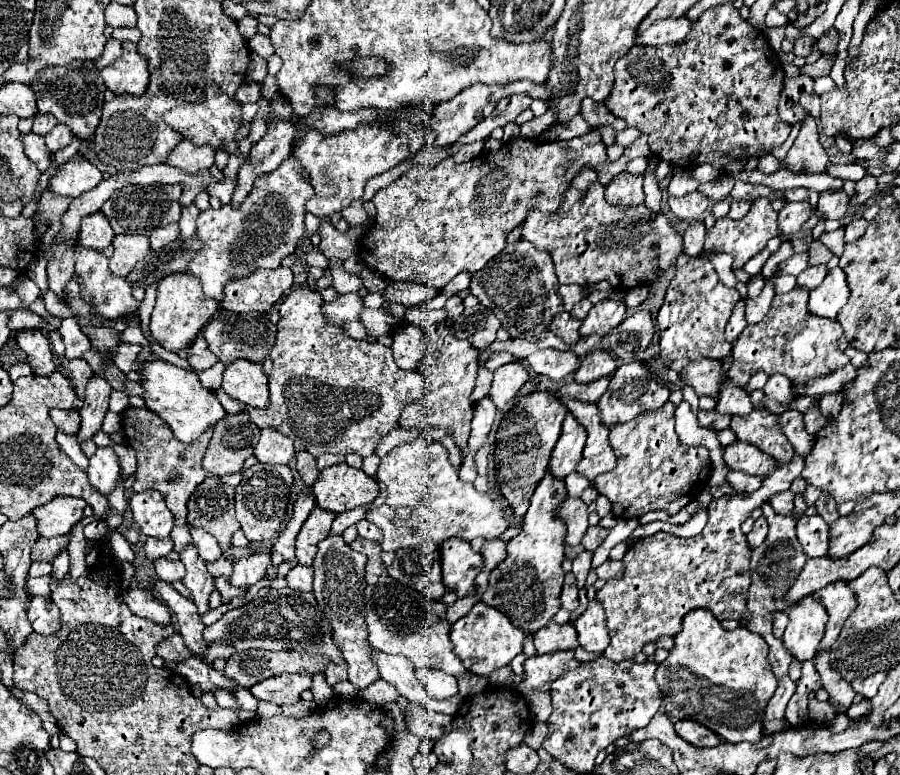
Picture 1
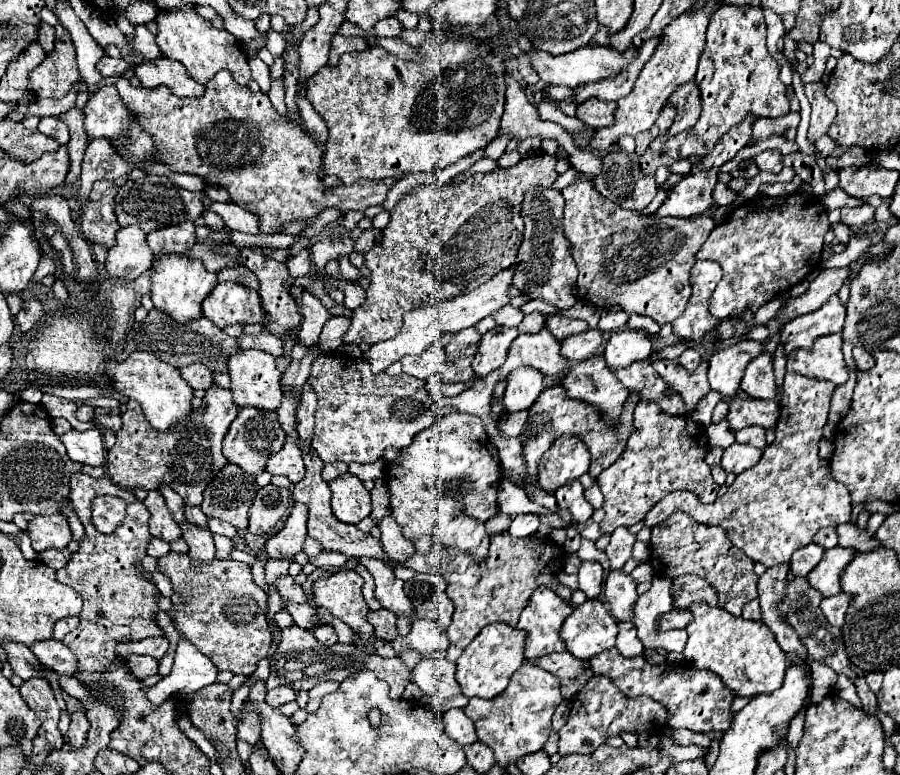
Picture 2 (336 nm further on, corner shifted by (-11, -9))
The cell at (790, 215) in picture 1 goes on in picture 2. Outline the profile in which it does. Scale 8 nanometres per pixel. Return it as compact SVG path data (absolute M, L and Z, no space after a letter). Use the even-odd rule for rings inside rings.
M860 205L860 207L844 207L842 209L842 221L846 225L862 225L862 223L868 223L870 219L874 217L874 209L870 205Z

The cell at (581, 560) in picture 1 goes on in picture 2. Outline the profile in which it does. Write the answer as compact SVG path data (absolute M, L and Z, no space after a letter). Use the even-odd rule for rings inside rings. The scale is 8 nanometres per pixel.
M618 527L612 533L612 541L606 549L606 555L612 563L612 569L622 569L624 563L632 557L632 547L636 543L636 535L632 535L626 527Z

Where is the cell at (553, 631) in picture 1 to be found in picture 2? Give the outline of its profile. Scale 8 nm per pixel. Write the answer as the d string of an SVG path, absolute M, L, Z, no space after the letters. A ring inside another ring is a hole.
M588 599L584 605L578 605L572 615L564 621L562 625L562 633L560 637L566 643L566 649L576 657L576 659L592 659L596 653L602 653L604 649L614 647L616 643L616 635L618 635L618 623L610 617L610 613L606 611L604 603L600 599Z

